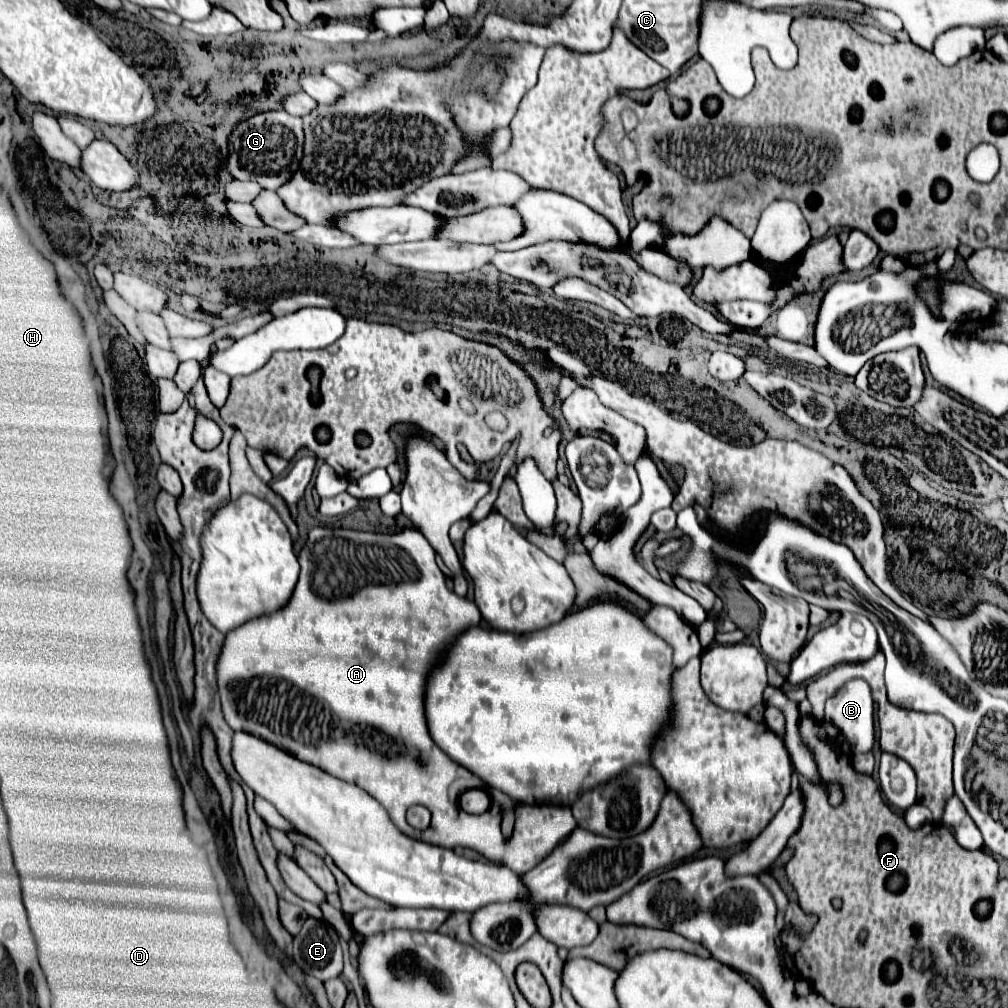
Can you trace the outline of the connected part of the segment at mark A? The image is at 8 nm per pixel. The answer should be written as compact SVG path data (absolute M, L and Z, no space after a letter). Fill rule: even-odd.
M317 526L317 528L313 528L309 532L309 538L307 538L307 542L305 542L305 546L303 546L303 550L299 554L299 564L301 564L301 576L299 576L299 582L295 586L295 592L293 592L289 604L285 608L269 614L269 616L261 616L257 620L251 620L251 622L243 624L241 628L229 632L227 638L225 638L225 644L223 644L219 662L217 662L217 686L219 686L219 696L221 696L223 714L225 714L227 724L233 730L241 730L241 732L247 732L247 734L251 734L255 738L267 740L269 744L275 744L277 748L285 750L287 754L293 754L295 758L301 758L301 760L311 762L317 768L323 768L325 772L329 772L331 776L337 776L341 780L347 780L351 784L361 786L373 798L377 798L381 802L381 806L389 812L391 820L407 836L427 838L433 844L441 844L441 846L447 846L447 848L453 848L453 846L473 848L479 854L483 854L485 858L503 862L507 868L511 868L519 876L525 874L527 870L531 870L539 860L543 860L557 846L559 840L563 840L565 836L571 834L571 828L575 828L577 822L575 822L575 818L573 818L573 814L571 814L571 810L567 806L549 806L549 804L527 806L527 804L523 804L523 816L521 816L521 820L519 818L515 820L515 830L513 830L511 840L504 840L500 825L502 814L505 810L514 811L517 804L511 796L507 796L507 794L502 792L502 800L499 801L498 799L499 811L497 813L499 815L487 815L490 813L490 809L483 815L467 814L467 812L463 812L459 808L459 804L457 804L455 798L451 800L449 788L459 778L465 780L465 790L469 790L469 788L485 788L485 784L473 772L469 772L465 766L461 766L455 760L451 760L433 742L433 738L429 734L429 728L427 728L427 718L425 718L425 686L427 686L429 674L433 672L433 668L437 668L441 664L445 652L459 638L459 634L463 634L471 626L479 626L481 612L475 606L475 602L469 602L467 598L459 598L455 592L451 592L445 586L445 576L439 570L439 566L435 562L435 552L427 544L425 536L419 530L415 530L415 528L405 528L405 530L397 532L397 534L375 534L375 532L357 532L357 530L345 530L345 528L321 528L321 526ZM353 724L359 726L359 732L369 732L371 738L377 738L377 736L393 736L393 744L389 744L389 754L385 754L387 750L383 748L383 744L375 744L375 746L365 748L363 742L359 742L357 738L351 738L347 734L347 730L353 730ZM337 726L343 726L343 734L337 734ZM415 804L421 804L421 806L425 806L431 812L431 816L433 816L433 830L423 830L421 832L421 830L415 830L415 828L411 828L407 824L405 812L409 810L409 806L415 806Z

